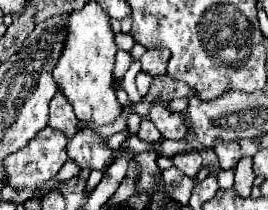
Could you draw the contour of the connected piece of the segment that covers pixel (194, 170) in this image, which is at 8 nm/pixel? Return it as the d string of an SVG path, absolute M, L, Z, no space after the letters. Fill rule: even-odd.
M190 152L190 154L182 154L182 156L174 156L172 158L172 162L174 162L174 166L180 170L180 172L184 172L186 176L190 176L190 178L194 178L198 172L200 172L200 168L202 168L202 156L198 154L198 152Z

